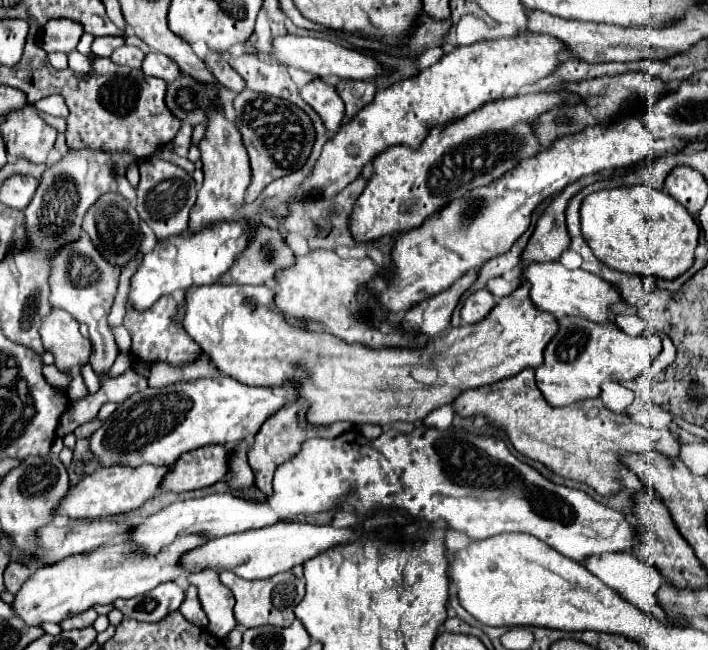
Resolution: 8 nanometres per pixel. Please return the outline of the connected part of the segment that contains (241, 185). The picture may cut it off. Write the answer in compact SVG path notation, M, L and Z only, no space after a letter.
M220 105L208 109L206 133L198 143L198 149L202 153L202 163L204 163L204 185L190 213L190 233L200 231L210 221L240 219L242 215L236 211L236 203L244 201L244 193L250 183L250 163L248 163L248 153L242 145L242 137L236 125L226 119L224 109L220 109Z

